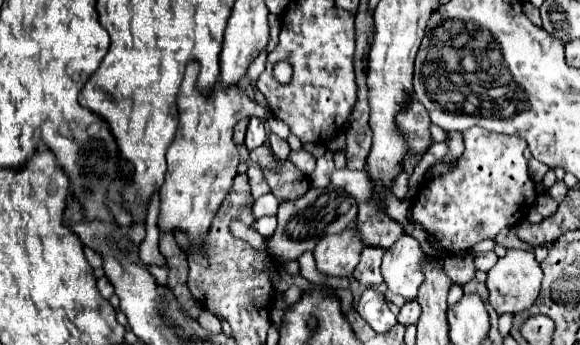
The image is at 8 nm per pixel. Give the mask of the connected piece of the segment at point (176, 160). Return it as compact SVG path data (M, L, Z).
M190 60L186 66L186 76L180 88L180 96L178 96L180 124L166 152L168 170L166 170L164 184L160 188L158 226L170 232L180 228L192 238L192 242L200 244L204 238L204 232L208 232L210 228L210 222L218 206L222 204L226 192L234 182L236 166L240 162L238 148L232 142L234 124L240 118L258 116L264 120L265 129L269 135L271 130L268 120L272 114L270 110L258 106L240 86L236 90L220 90L220 84L216 84L210 94L202 94L196 88L198 72L200 72L200 64Z

